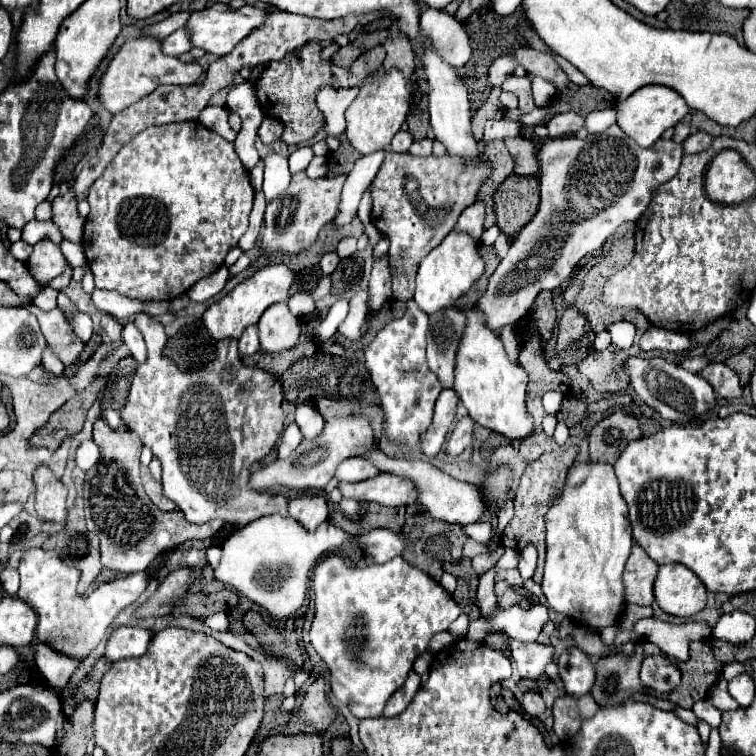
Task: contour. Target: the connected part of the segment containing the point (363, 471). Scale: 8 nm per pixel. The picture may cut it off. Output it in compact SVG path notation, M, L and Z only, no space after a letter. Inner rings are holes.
M350 457L342 461L336 469L336 479L338 481L364 481L378 475L378 469L364 461L362 457Z

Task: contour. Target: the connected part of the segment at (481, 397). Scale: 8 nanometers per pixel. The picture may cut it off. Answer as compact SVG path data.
M470 307L464 313L466 329L456 353L454 391L460 395L460 401L476 423L498 431L508 439L522 439L532 431L532 417L526 411L528 375L518 363L508 359L500 335L494 329L488 329L480 309Z

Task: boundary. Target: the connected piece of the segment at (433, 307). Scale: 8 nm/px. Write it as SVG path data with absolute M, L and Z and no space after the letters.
M450 231L444 241L434 247L426 257L424 261L420 263L420 269L418 269L418 275L416 275L416 293L414 293L414 301L416 305L426 313L438 313L440 309L448 309L452 307L470 287L472 283L482 275L484 271L484 261L478 257L478 251L476 251L478 243L464 235L464 233L456 233L456 231Z

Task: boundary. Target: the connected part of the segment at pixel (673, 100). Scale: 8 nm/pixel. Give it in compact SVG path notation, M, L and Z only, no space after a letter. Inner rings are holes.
M648 85L648 87L640 87L624 103L618 105L618 127L630 139L634 139L640 147L648 149L648 147L652 147L660 139L660 135L666 129L670 129L678 121L682 121L688 111L690 109L688 109L686 101L674 89L668 89L664 85Z

